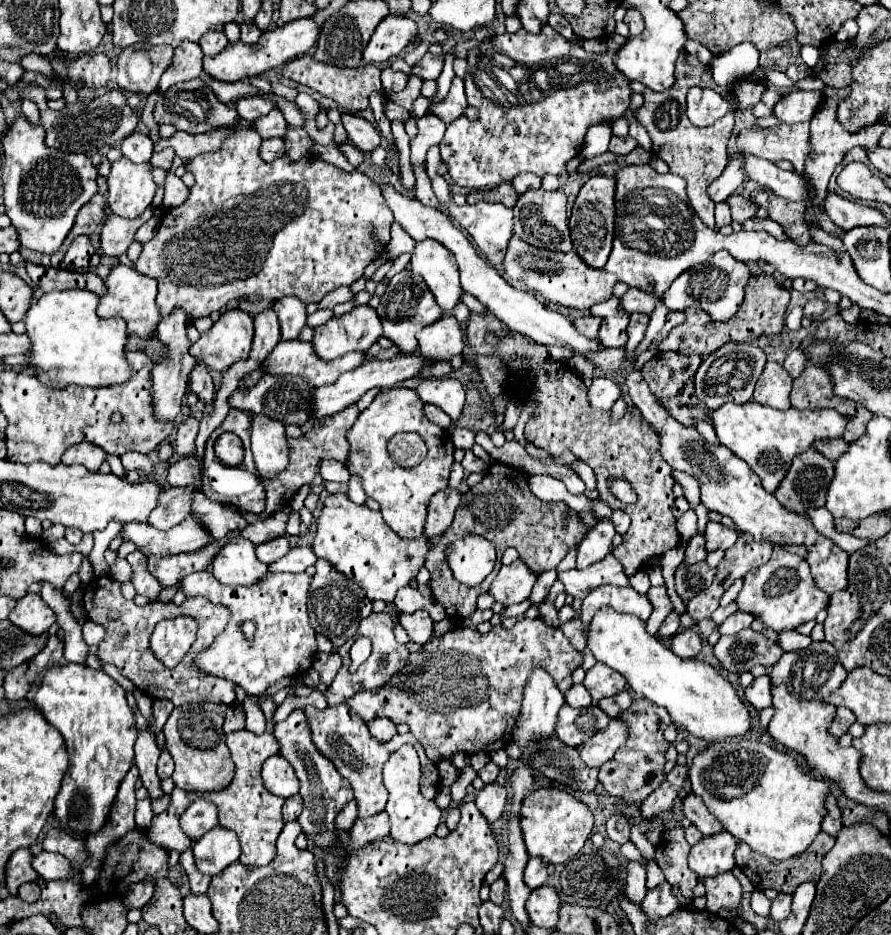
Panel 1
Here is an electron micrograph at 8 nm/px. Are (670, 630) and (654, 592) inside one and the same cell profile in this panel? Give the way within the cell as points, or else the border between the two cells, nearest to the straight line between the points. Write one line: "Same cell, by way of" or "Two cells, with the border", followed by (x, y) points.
Two cells, with the border (657, 635), (661, 623), (663, 623), (663, 621), (667, 618), (667, 615), (669, 615), (669, 613), (671, 613), (671, 611), (674, 610)

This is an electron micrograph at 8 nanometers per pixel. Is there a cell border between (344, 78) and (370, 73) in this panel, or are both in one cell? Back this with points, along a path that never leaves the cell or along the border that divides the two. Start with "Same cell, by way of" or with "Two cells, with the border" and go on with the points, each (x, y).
Same cell, by way of (357, 73)

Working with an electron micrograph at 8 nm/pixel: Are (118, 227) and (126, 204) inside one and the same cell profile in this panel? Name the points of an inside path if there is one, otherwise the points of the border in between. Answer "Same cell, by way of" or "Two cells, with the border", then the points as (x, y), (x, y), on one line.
Two cells, with the border (108, 211), (125, 219), (136, 219), (151, 206)

